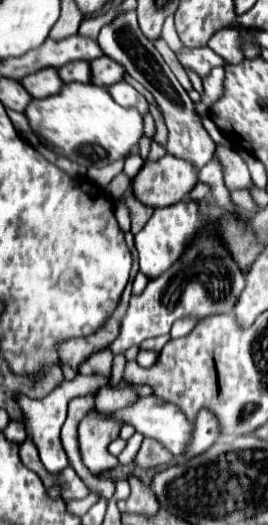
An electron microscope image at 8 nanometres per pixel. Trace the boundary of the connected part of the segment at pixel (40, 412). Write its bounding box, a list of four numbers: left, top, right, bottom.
[17,375,107,475]

